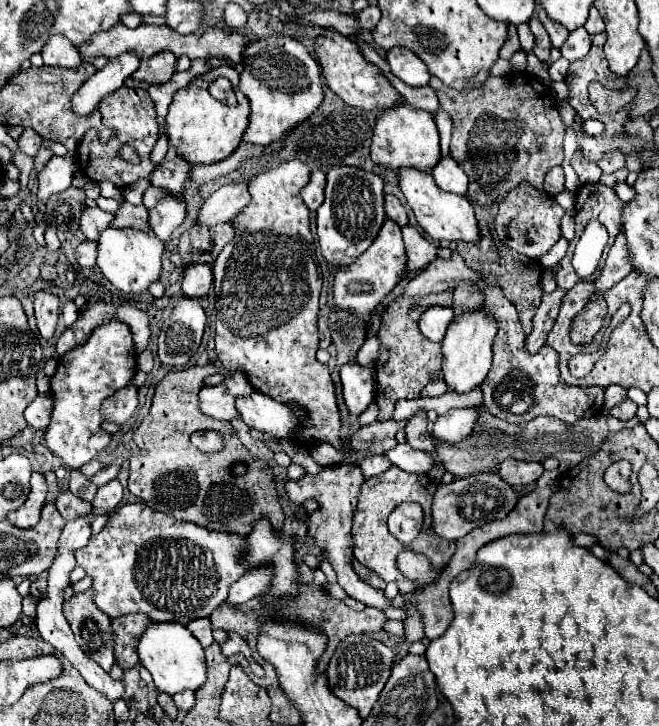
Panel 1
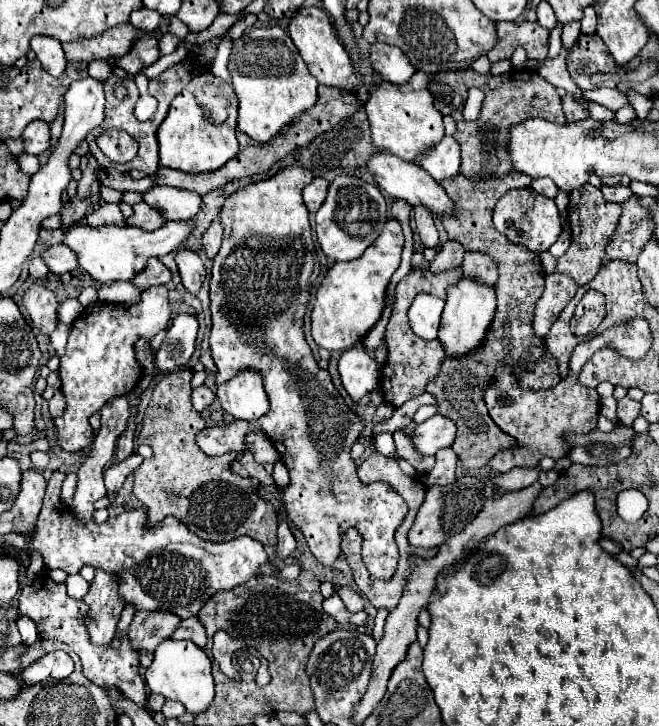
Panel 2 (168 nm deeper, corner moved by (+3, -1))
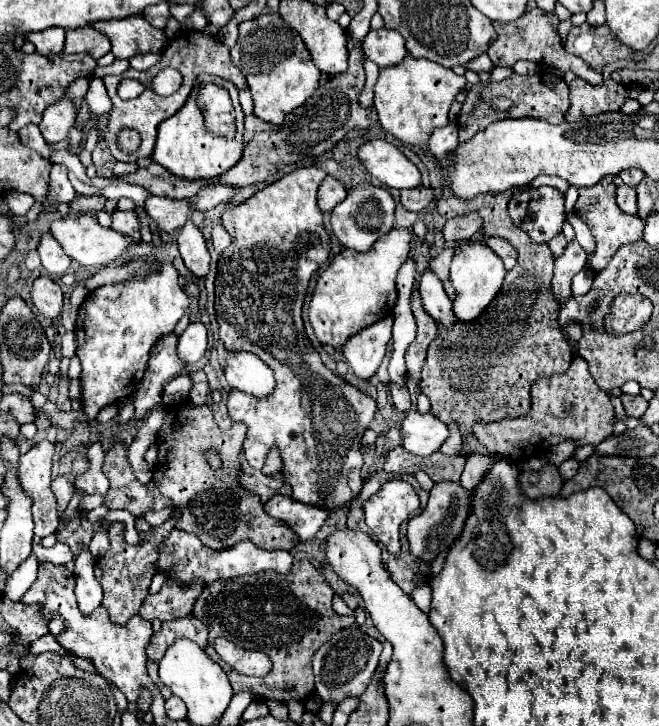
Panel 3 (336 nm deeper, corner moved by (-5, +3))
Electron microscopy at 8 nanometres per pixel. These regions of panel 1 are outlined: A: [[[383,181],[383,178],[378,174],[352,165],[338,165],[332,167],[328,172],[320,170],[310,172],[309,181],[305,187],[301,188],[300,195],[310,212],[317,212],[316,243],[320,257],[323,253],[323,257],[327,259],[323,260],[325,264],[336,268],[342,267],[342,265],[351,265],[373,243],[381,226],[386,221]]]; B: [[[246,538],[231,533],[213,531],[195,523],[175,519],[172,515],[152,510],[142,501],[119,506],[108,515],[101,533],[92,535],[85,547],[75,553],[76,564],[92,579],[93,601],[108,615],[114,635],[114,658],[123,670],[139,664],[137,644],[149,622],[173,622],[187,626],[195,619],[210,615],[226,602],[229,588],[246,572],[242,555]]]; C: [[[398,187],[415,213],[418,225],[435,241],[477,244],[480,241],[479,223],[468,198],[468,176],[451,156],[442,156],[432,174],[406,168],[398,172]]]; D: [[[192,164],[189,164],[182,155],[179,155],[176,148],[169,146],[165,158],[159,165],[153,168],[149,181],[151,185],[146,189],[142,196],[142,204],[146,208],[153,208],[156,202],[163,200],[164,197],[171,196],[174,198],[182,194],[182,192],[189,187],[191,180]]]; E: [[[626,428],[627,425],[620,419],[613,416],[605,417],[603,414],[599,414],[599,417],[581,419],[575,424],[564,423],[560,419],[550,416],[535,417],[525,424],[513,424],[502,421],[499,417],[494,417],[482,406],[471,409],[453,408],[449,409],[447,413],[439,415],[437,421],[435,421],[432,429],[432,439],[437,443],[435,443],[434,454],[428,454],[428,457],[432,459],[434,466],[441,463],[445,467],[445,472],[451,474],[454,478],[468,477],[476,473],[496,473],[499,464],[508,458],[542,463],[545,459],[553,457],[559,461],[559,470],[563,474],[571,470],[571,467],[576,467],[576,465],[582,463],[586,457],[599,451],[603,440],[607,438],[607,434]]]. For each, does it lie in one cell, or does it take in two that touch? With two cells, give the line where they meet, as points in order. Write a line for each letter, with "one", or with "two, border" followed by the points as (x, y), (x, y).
A: two, border (326, 172), (323, 199), (316, 211)
B: two, border (110, 618), (138, 612), (152, 619)
C: two, border (432, 174), (434, 182), (446, 192), (467, 196)
D: two, border (151, 185), (154, 184), (175, 196)
E: two, border (480, 408), (479, 418), (471, 432), (463, 440), (453, 443), (441, 440), (436, 441)

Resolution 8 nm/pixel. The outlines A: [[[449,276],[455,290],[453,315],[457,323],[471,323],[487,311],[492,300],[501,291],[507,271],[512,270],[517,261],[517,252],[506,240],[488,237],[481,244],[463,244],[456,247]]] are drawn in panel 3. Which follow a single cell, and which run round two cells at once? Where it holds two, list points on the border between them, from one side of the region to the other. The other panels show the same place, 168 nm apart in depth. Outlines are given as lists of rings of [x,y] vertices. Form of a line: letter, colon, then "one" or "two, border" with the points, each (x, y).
A: two, border (482, 244), (485, 244), (494, 253), (507, 270)

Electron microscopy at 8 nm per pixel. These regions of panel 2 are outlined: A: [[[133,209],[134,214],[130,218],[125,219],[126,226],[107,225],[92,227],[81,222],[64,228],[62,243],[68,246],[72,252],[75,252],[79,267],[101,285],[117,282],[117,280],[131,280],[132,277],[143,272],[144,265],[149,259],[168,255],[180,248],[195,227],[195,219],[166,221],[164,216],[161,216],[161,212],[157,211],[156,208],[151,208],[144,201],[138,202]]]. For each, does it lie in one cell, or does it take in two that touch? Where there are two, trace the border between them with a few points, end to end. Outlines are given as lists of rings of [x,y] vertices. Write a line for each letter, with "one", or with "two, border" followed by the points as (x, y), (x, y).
A: two, border (167, 221), (151, 230), (142, 229), (136, 225), (127, 225)

